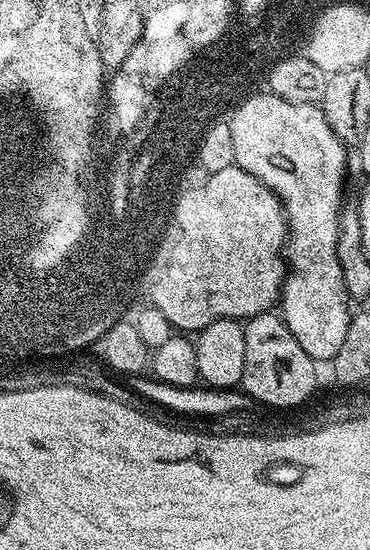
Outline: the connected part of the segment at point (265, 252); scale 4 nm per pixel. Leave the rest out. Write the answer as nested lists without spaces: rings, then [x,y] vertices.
[[[225,165],[221,168],[221,172],[217,172],[215,175],[215,194],[193,194],[193,190],[191,190],[191,193],[182,197],[178,202],[175,210],[175,222],[179,222],[179,234],[175,234],[175,238],[171,238],[171,246],[163,246],[163,254],[158,254],[159,266],[155,266],[155,270],[151,270],[151,278],[147,278],[147,286],[151,286],[151,298],[155,298],[155,303],[150,306],[157,308],[172,328],[179,332],[191,332],[187,330],[198,332],[221,318],[246,320],[258,314],[268,313],[278,303],[281,293],[281,251],[287,240],[287,219],[283,217],[283,208],[280,206],[278,198],[268,186],[261,184],[240,166]]]

